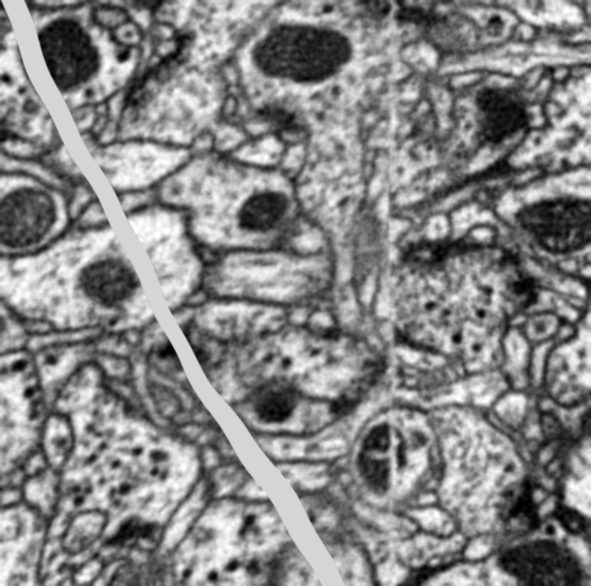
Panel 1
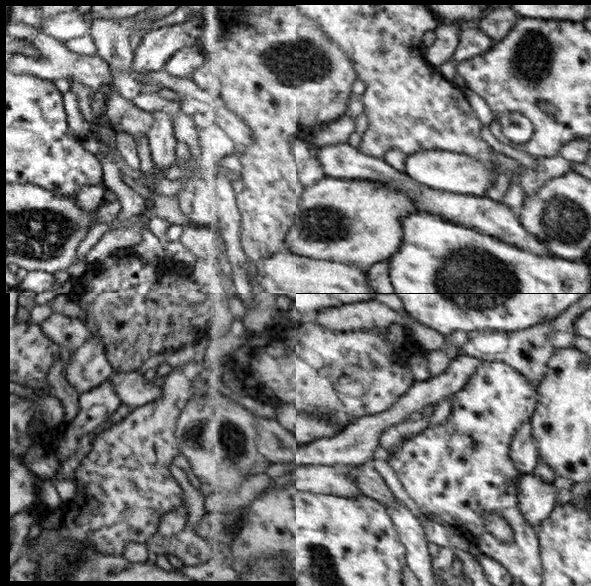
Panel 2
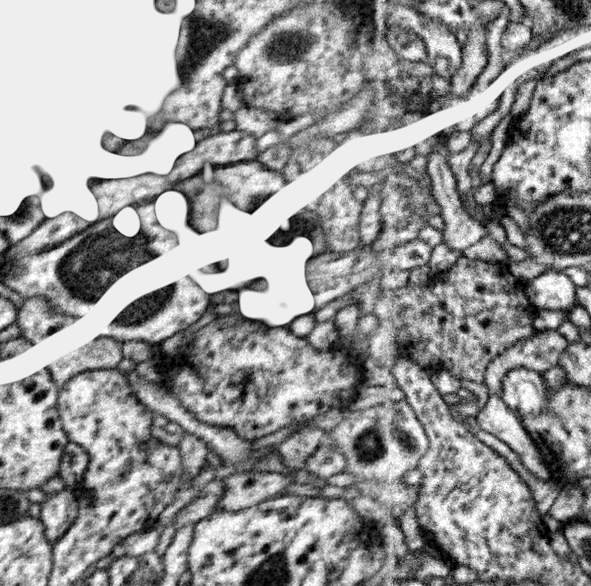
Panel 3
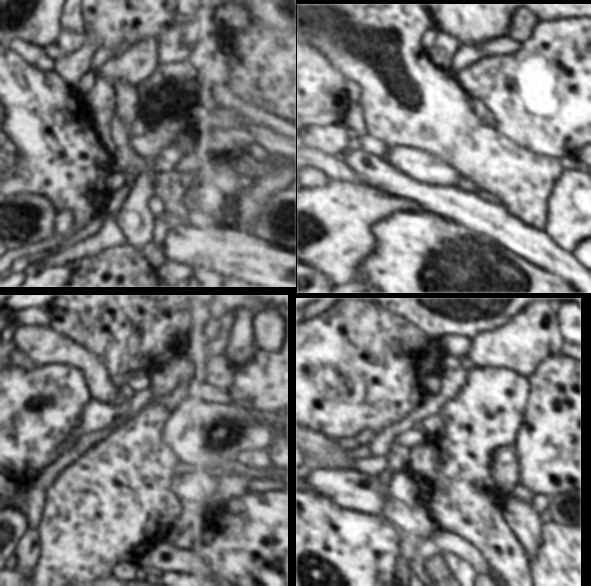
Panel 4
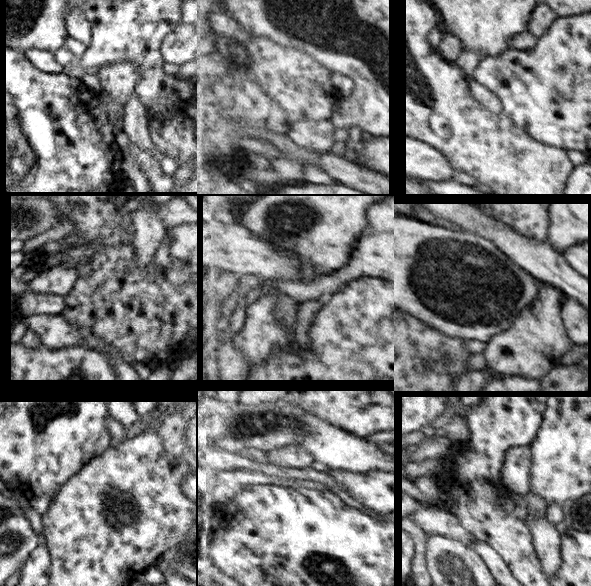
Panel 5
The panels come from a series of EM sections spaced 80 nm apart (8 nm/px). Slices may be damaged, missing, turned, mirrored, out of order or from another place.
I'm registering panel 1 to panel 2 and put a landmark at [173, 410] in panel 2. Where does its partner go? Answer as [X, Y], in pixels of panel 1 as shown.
[433, 413]

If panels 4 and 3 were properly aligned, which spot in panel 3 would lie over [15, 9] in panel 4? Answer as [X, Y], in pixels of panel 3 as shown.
[573, 12]

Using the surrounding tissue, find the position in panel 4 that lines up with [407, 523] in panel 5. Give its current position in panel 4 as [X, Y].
[390, 521]

